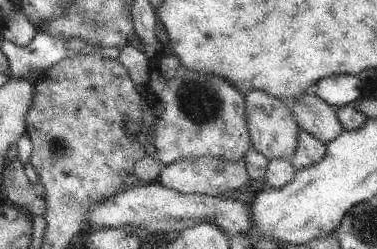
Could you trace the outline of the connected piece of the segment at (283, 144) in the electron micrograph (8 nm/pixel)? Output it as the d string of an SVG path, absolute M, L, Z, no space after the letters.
M251 91L245 95L246 121L250 134L252 148L268 161L285 159L292 160L298 141L299 128L292 117L291 104L271 97L263 91Z

